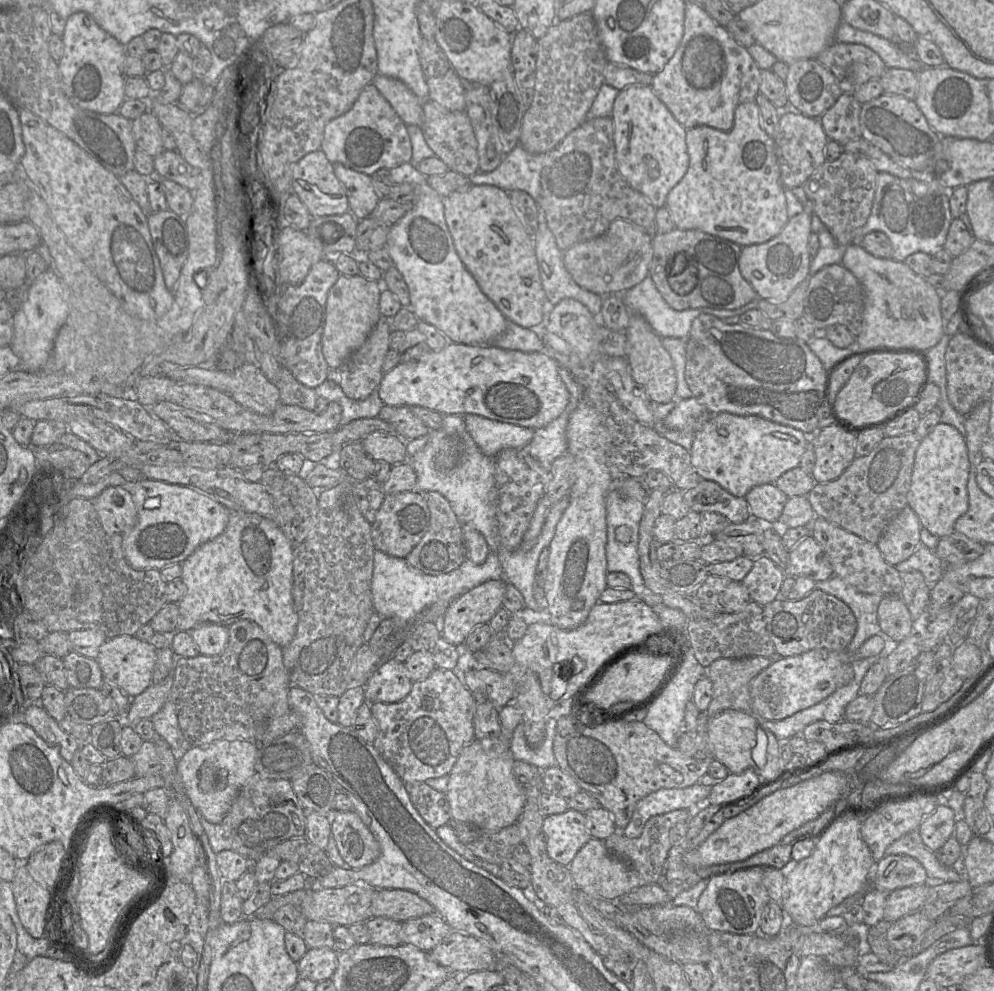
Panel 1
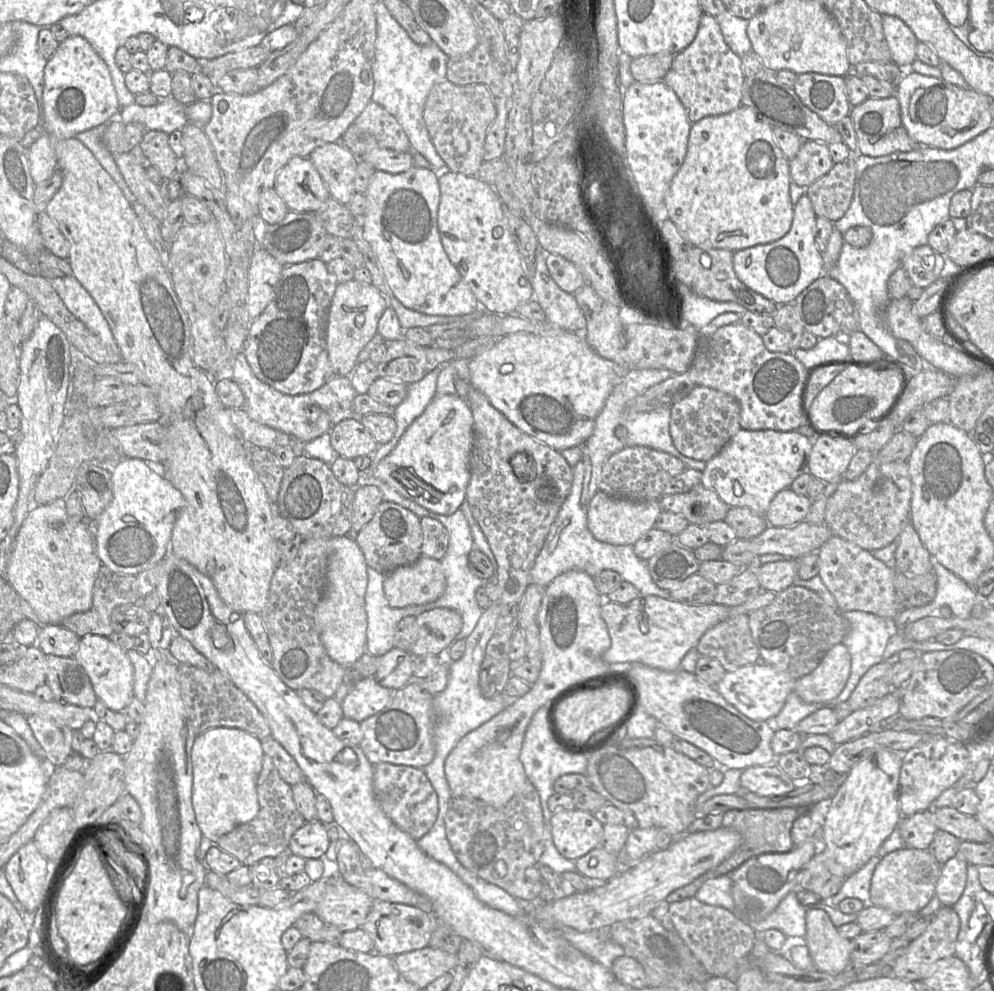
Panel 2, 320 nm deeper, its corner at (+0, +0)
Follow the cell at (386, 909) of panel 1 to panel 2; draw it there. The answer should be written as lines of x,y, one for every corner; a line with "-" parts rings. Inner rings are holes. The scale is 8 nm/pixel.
338,876
328,880
324,897
314,913
326,925
334,925
343,933
361,927
373,903
374,900
364,891

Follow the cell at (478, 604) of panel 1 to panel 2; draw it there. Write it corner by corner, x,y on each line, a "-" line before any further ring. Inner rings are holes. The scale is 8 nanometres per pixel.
434,608
416,616
418,634
409,652
413,656
439,655
443,649
449,649
461,631
463,621
461,615
449,608

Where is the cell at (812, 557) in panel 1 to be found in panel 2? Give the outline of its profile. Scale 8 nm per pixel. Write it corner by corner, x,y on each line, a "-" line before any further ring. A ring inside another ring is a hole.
798,559
756,564
754,567
761,590
777,594
793,585
798,576

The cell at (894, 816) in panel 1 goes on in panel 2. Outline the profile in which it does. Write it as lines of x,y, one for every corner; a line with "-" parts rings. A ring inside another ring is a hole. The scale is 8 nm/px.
946,737
929,738
903,753
898,795
902,817
931,809
934,800
944,790
957,785
969,762
967,744

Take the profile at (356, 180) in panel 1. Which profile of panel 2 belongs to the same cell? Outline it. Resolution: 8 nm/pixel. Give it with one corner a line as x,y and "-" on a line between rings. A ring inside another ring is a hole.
330,142
314,149
309,159
328,188
330,197
347,205
355,193
358,158
340,142

